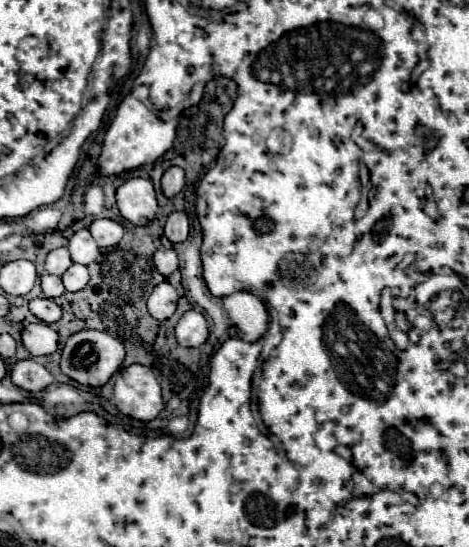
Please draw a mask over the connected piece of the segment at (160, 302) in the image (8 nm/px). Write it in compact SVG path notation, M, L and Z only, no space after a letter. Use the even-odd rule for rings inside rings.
M163 281L163 283L159 283L159 285L153 289L153 293L149 295L149 301L147 301L149 313L151 313L155 319L165 321L165 319L169 319L169 317L175 313L175 309L177 309L177 299L179 299L177 289L175 289L171 283Z

